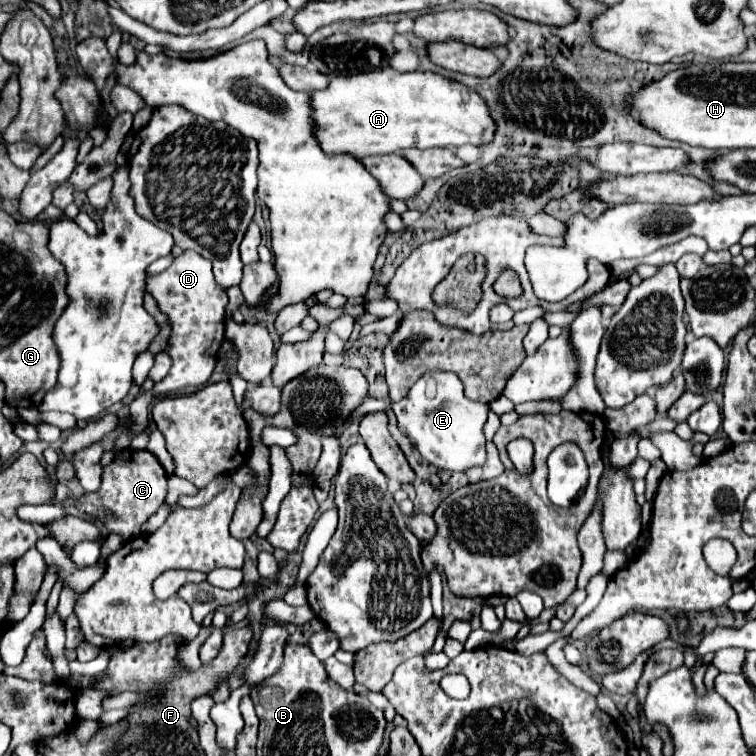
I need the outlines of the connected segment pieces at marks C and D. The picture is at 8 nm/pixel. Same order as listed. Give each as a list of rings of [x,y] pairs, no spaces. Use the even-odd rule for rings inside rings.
[[[125,449],[107,467],[103,467],[101,487],[95,493],[83,493],[75,507],[91,519],[99,521],[109,533],[121,535],[125,541],[141,535],[141,525],[161,507],[167,493],[167,475],[157,457],[149,451]]]
[[[183,251],[179,257],[173,259],[171,267],[165,269],[161,275],[147,277],[147,291],[155,297],[161,313],[167,315],[169,319],[171,335],[167,339],[165,353],[173,359],[173,365],[171,365],[169,375],[163,381],[155,383],[151,391],[139,395],[129,405],[135,433],[147,427],[149,405],[155,399],[171,391],[179,391],[183,387],[197,387],[197,385],[207,383],[207,379],[211,377],[217,365],[217,351],[225,335],[225,307],[229,303],[227,291],[215,281],[215,275],[211,271],[211,261],[207,261],[205,257],[199,257],[199,253],[195,251]],[[157,293],[165,293],[167,297],[161,299],[157,297]],[[213,353],[215,353],[215,359],[213,359]]]

